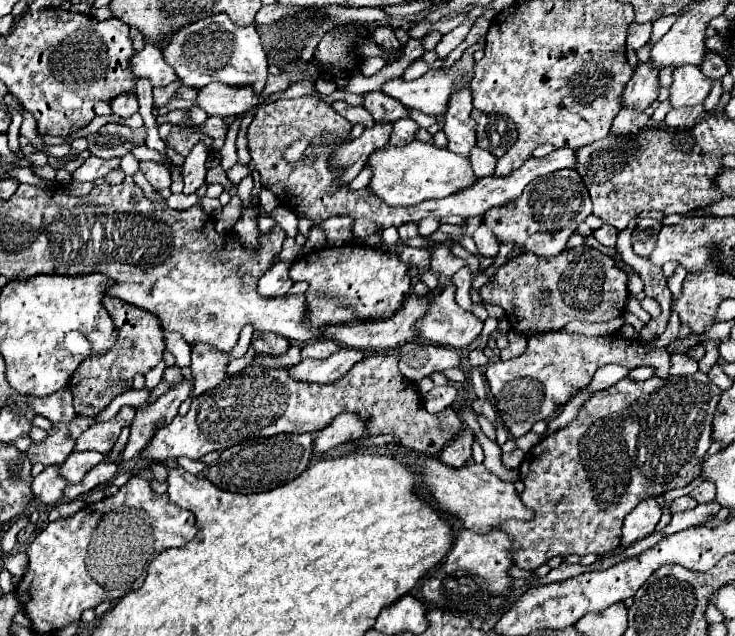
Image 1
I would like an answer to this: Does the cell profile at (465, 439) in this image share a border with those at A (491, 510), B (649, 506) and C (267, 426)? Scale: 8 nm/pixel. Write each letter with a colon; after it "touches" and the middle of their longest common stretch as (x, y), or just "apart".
A: touches (450, 465)
B: apart
C: touches (450, 440)

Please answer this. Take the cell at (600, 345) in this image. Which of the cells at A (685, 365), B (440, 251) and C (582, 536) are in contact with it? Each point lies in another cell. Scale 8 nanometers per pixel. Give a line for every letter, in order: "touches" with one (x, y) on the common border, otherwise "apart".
A: touches (669, 364)
B: apart
C: touches (661, 376)

